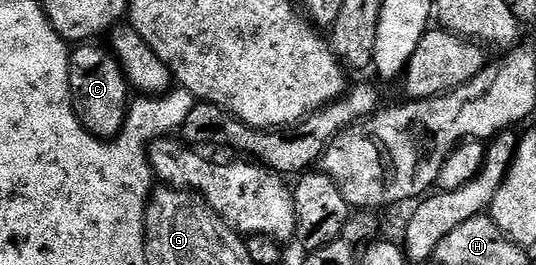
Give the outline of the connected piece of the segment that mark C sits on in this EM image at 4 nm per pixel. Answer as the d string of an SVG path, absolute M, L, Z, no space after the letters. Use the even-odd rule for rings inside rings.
M81 42L69 53L69 93L75 114L79 122L92 136L98 136L101 140L112 140L121 132L125 125L125 113L129 111L131 103L131 85L125 79L125 70L117 61L116 56L108 47L100 48L97 42Z

